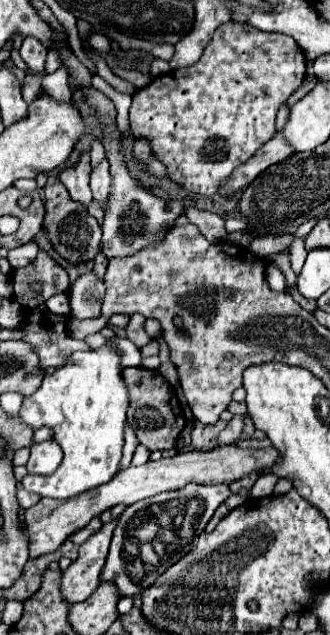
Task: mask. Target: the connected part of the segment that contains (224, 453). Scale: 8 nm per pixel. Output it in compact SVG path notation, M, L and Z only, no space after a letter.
M236 444L230 446L218 446L214 450L206 452L184 452L176 454L172 458L162 458L156 462L146 462L142 466L130 466L126 470L120 470L106 486L98 486L98 490L88 490L86 494L78 494L78 498L66 498L66 500L54 500L54 498L42 498L36 506L26 510L26 528L30 532L30 558L36 558L46 552L54 552L70 534L82 530L92 518L100 516L104 510L110 510L118 504L130 506L138 500L152 498L160 492L168 490L180 490L188 484L232 484L234 480L240 480L248 474L264 474L270 472L280 454L274 446L262 448L262 450L244 450Z

